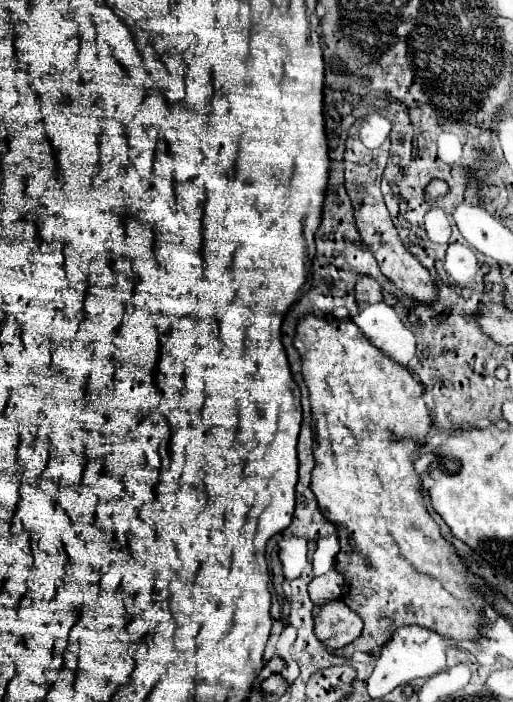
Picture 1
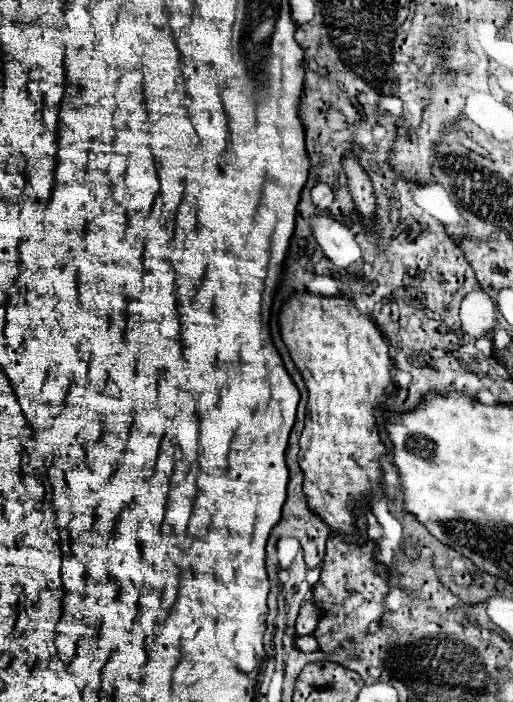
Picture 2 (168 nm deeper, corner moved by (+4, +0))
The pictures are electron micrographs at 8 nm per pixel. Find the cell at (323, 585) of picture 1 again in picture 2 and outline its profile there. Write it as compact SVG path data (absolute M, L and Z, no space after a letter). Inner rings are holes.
M306 600L302 604L298 620L296 620L296 632L298 632L298 636L312 634L316 630L316 624L320 622L320 616L324 616L324 610L318 604L312 604L312 600Z

